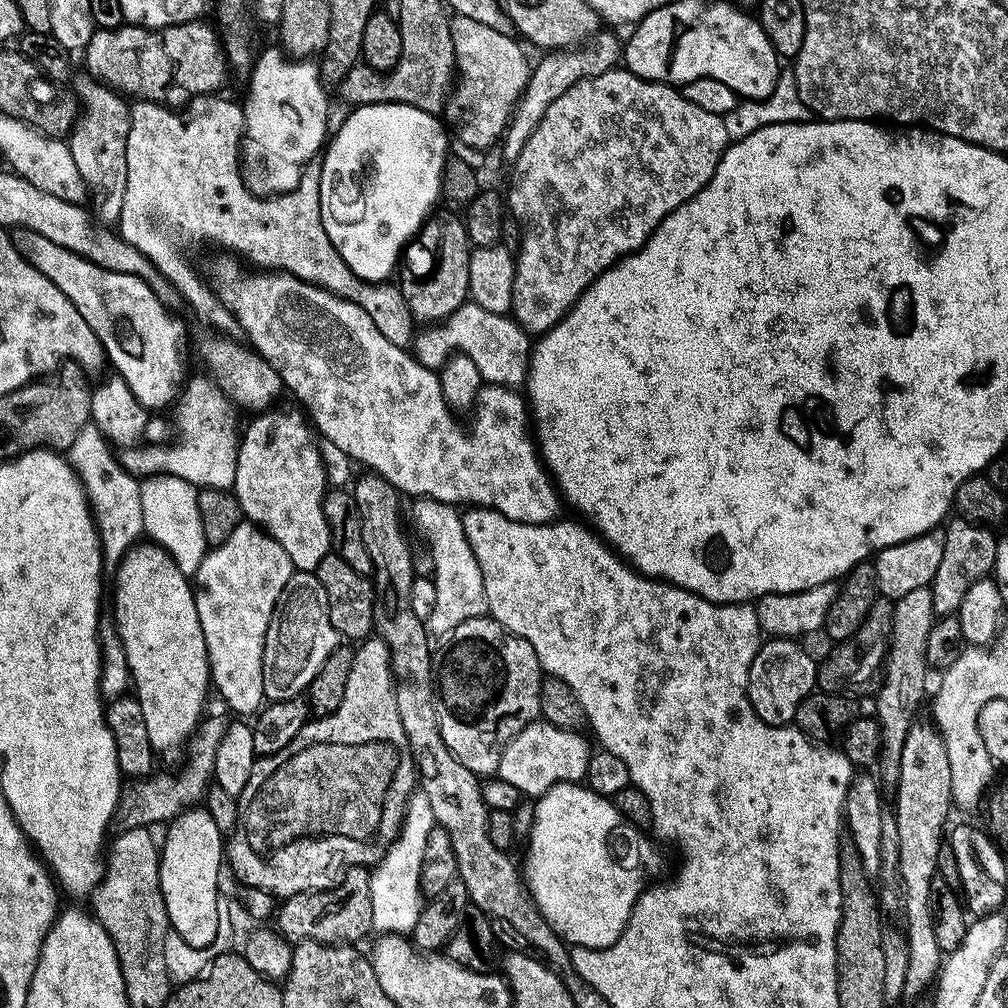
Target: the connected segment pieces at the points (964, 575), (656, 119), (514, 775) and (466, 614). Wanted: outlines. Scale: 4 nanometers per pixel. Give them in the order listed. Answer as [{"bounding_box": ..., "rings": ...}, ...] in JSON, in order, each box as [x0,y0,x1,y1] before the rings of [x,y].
[{"bounding_box":[930,518,998,618],"rings":[[[963,518],[949,519],[947,524],[948,529],[943,529],[942,532],[944,537],[942,562],[938,562],[938,570],[930,585],[934,610],[940,618],[950,615],[951,612],[952,615],[959,613],[962,598],[966,598],[966,590],[970,590],[974,582],[985,579],[995,569],[998,543],[997,533],[992,533],[995,531],[983,524],[975,524]]]},{"bounding_box":[510,66,730,334],"rings":[[[617,66],[610,69],[609,72],[598,74],[594,78],[586,78],[578,81],[574,86],[570,86],[570,90],[566,90],[566,94],[562,94],[562,98],[554,98],[554,102],[550,102],[550,106],[546,110],[546,114],[538,122],[538,126],[530,134],[530,138],[526,142],[526,146],[522,150],[522,154],[514,161],[516,168],[512,172],[512,202],[510,198],[510,208],[520,215],[520,220],[524,223],[524,237],[520,240],[520,252],[518,248],[518,255],[515,257],[516,262],[516,277],[514,278],[514,290],[512,291],[512,311],[511,315],[521,324],[530,334],[543,334],[553,328],[561,318],[576,304],[579,296],[587,290],[598,277],[603,274],[607,268],[612,267],[617,260],[623,260],[624,257],[630,255],[631,252],[636,252],[647,242],[648,237],[652,235],[653,228],[657,228],[661,222],[669,216],[678,206],[682,206],[694,194],[698,194],[698,190],[702,190],[710,182],[710,178],[714,174],[714,170],[718,170],[720,160],[724,156],[724,151],[728,149],[730,141],[726,134],[726,126],[724,125],[724,117],[710,114],[710,110],[702,110],[702,106],[696,106],[694,102],[690,102],[684,97],[683,91],[679,87],[671,84],[661,84],[654,80],[643,80],[638,74],[628,71],[623,66]]]},{"bounding_box":[499,718,593,798],"rings":[[[543,718],[533,720],[506,746],[500,763],[499,779],[516,786],[525,797],[531,798],[543,796],[556,784],[583,781],[593,749],[588,748],[580,735],[579,731],[559,728]]]},{"bounding_box":[411,498,488,638],"rings":[[[423,498],[413,499],[411,504],[413,518],[428,531],[428,542],[432,546],[430,575],[434,590],[438,590],[434,598],[434,610],[426,621],[426,627],[429,637],[444,638],[462,622],[466,622],[466,618],[478,618],[487,613],[488,603],[486,590],[482,586],[482,569],[470,543],[467,542],[462,515],[453,505]]]}]

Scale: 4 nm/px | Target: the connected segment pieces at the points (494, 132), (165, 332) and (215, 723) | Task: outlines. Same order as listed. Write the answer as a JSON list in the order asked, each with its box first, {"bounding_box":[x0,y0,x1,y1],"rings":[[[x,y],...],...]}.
[{"bounding_box":[447,15,530,150],"rings":[[[457,15],[452,20],[452,34],[458,75],[447,101],[447,123],[450,128],[452,123],[451,131],[454,136],[456,131],[463,147],[489,150],[501,143],[512,109],[528,85],[530,60],[528,64],[519,39],[511,40],[509,33],[491,29],[471,18]]]},{"bounding_box":[10,228,182,410],"rings":[[[14,228],[10,235],[18,254],[22,254],[34,270],[46,274],[46,278],[50,278],[50,282],[74,302],[74,310],[86,318],[86,326],[94,330],[98,342],[104,347],[107,363],[116,367],[115,375],[129,387],[141,406],[154,410],[164,408],[168,403],[171,405],[182,388],[180,328],[151,283],[134,274],[106,270],[58,246],[58,242],[42,238],[38,230]]]},{"bounding_box":[114,715,225,829],"rings":[[[209,715],[201,719],[196,725],[195,735],[190,741],[192,757],[188,760],[188,765],[181,770],[177,776],[159,776],[153,774],[147,778],[136,778],[132,784],[123,789],[120,793],[120,804],[116,808],[114,824],[117,829],[125,828],[147,828],[151,829],[152,824],[164,824],[176,819],[181,812],[187,812],[193,806],[205,799],[206,793],[213,783],[214,777],[214,754],[218,750],[218,744],[222,742],[225,721],[220,721],[218,717]]]}]

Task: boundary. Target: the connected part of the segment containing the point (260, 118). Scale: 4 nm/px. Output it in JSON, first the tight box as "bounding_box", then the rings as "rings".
{"bounding_box":[242,46,330,198],"rings":[[[280,46],[268,48],[261,56],[259,53],[255,57],[247,77],[248,97],[242,100],[246,137],[242,144],[242,171],[245,184],[256,196],[271,198],[293,192],[304,173],[304,165],[317,159],[318,153],[325,147],[326,137],[330,132],[328,96],[324,93],[326,85],[320,78],[320,69],[312,63],[308,58],[293,58]]]}

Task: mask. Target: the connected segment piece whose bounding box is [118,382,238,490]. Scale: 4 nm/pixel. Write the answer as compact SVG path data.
M215 383L192 384L183 389L176 408L176 441L173 444L148 444L143 446L125 447L119 453L120 465L132 476L145 478L150 476L173 475L201 488L231 489L235 482L236 451L238 445L238 428L236 430L236 412L231 400Z

